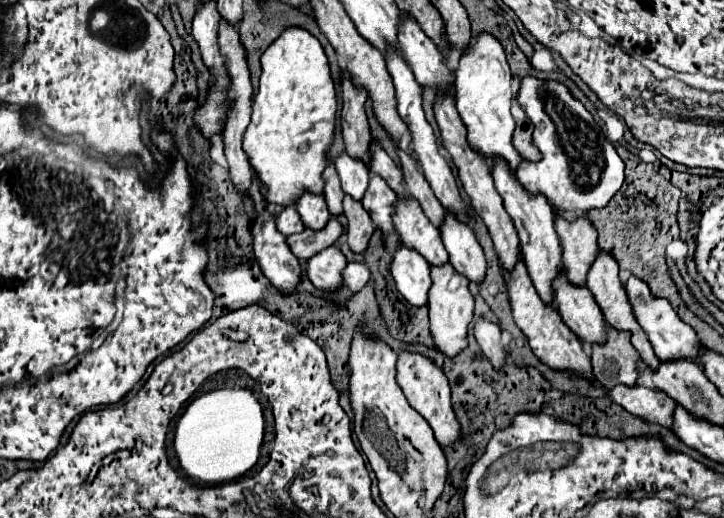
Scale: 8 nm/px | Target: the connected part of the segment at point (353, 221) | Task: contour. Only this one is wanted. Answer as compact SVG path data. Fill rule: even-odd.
M345 195L343 207L347 217L347 243L353 253L363 253L369 245L375 225L359 201L353 201L351 197Z

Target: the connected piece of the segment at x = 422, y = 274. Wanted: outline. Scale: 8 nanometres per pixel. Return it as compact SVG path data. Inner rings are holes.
M401 245L395 251L391 273L397 283L397 291L405 297L413 307L427 307L427 293L431 289L431 271L429 263L419 257L413 249Z

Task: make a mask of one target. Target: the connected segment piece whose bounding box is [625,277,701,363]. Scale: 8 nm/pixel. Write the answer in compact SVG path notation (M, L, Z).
M629 277L625 289L627 289L627 297L631 299L635 317L639 325L643 327L643 331L647 333L659 361L669 363L669 361L679 361L679 359L691 359L697 363L701 343L695 331L683 321L679 321L679 317L675 317L675 311L671 311L671 305L667 305L667 301L659 301L657 297L651 297L651 291L647 289L647 285L643 285L643 281L639 281L639 277Z

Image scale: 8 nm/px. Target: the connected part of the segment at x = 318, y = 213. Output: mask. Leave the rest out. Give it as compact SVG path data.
M305 193L299 201L297 201L297 211L301 215L301 221L307 229L319 231L327 225L327 221L331 219L331 213L325 205L325 197L323 195L313 195L313 193Z

